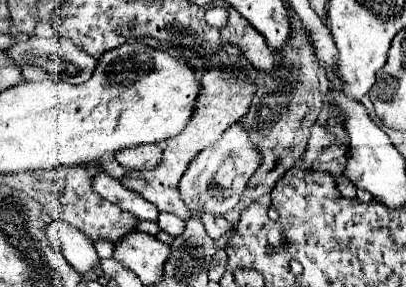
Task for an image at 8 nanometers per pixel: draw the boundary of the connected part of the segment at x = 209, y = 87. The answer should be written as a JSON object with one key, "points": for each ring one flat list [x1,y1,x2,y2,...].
{"points":[[233,65,231,69,233,71,221,71,217,67,217,69,209,69,203,75,201,93,199,93,199,99,195,103,193,117,177,137,167,139,167,143,163,147,163,159,161,159,159,167,153,167,151,171,133,171,133,173,127,173,119,179,121,183,125,183,127,189,133,189,139,195,143,195,159,211,173,213,181,219,187,219,191,215,191,211,183,205,183,201,179,197,177,181,183,177,187,165,193,161,195,155,199,155,205,147,217,143,221,139,223,131,247,113,247,109,251,105,251,99,253,99,253,93,255,93,255,83,249,77,245,77,245,73,239,69,239,65]]}

